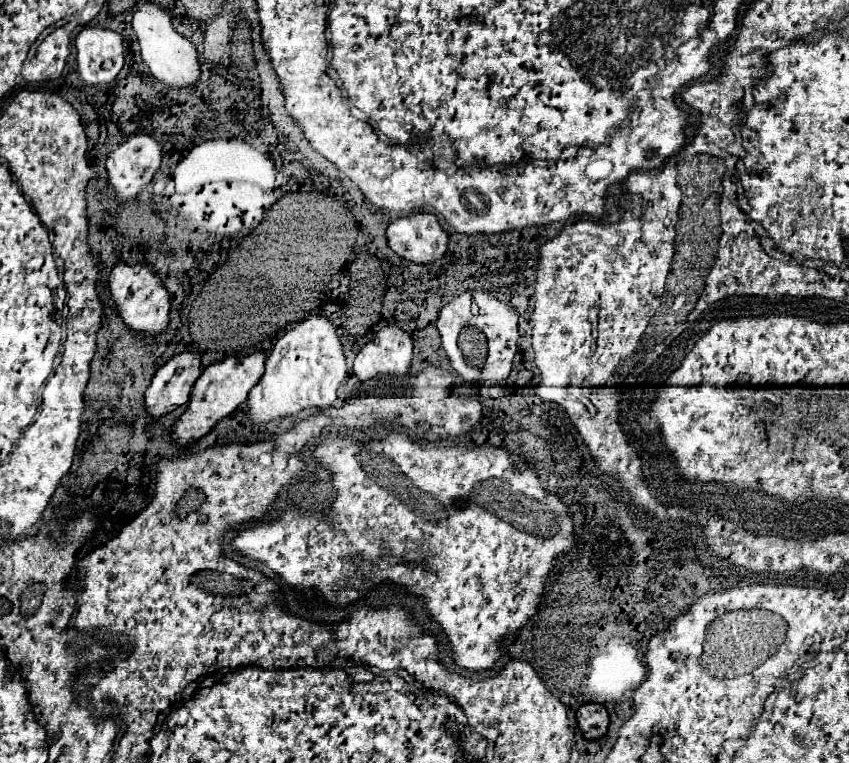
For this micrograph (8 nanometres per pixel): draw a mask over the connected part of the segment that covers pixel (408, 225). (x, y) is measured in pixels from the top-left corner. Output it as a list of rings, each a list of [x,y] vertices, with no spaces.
[[[413,213],[409,217],[401,217],[387,227],[389,247],[403,259],[411,263],[431,263],[441,259],[447,253],[449,235],[441,229],[437,217],[433,213]]]

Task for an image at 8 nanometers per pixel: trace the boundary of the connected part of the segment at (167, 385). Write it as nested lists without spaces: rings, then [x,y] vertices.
[[[181,353],[167,361],[145,391],[145,413],[155,421],[189,401],[189,391],[201,375],[197,353]]]

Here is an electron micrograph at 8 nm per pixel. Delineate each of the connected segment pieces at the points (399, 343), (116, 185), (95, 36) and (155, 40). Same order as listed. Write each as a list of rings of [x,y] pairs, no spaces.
[[[399,327],[381,329],[355,357],[353,373],[359,381],[377,377],[381,373],[401,373],[411,369],[413,341]]]
[[[131,135],[107,157],[107,181],[109,189],[119,203],[131,203],[137,199],[139,191],[153,179],[161,165],[161,145],[149,135]]]
[[[85,27],[75,37],[77,73],[85,85],[113,83],[123,67],[123,39],[111,29]]]
[[[153,3],[139,5],[135,15],[133,15],[131,25],[133,25],[133,31],[135,31],[137,39],[139,39],[143,61],[147,63],[151,75],[157,81],[167,83],[171,89],[177,89],[177,91],[183,91],[187,87],[197,85],[199,75],[201,75],[197,49],[195,49],[195,45],[193,45],[193,41],[189,37],[179,35],[171,27],[171,17],[159,5],[153,5]]]

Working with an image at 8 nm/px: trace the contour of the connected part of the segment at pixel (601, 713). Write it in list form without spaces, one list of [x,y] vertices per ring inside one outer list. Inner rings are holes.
[[[585,703],[577,711],[577,725],[585,739],[601,739],[609,727],[609,713],[599,703]]]

